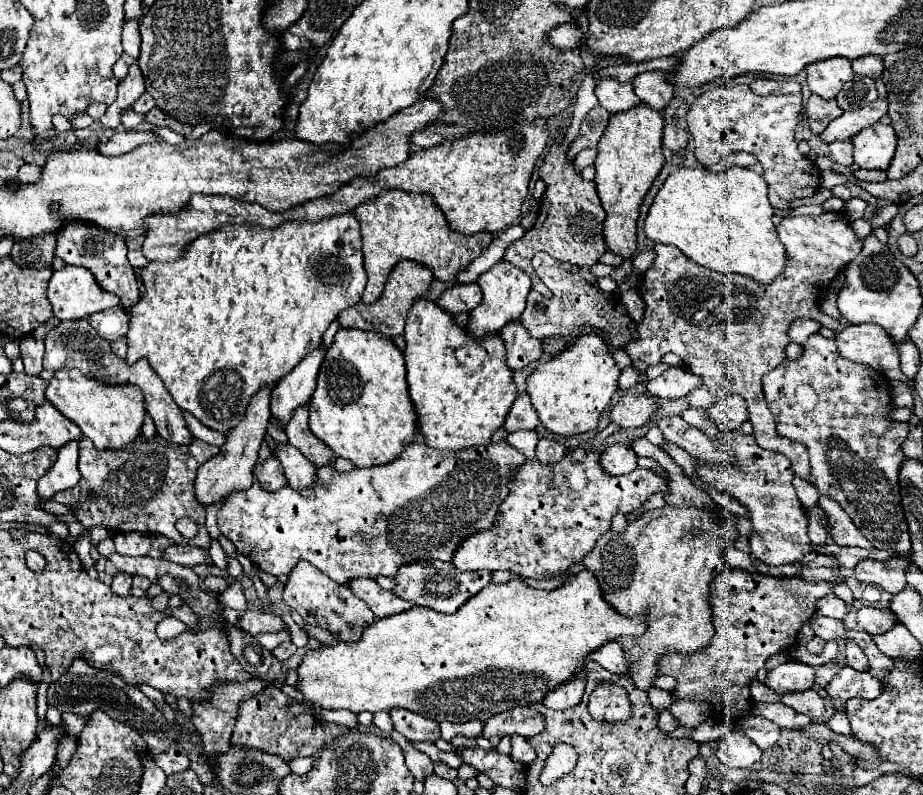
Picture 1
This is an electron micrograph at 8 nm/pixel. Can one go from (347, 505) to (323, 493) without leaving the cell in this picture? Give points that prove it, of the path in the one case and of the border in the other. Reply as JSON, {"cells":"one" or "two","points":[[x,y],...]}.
{"cells":"one","points":[[333,506]]}

